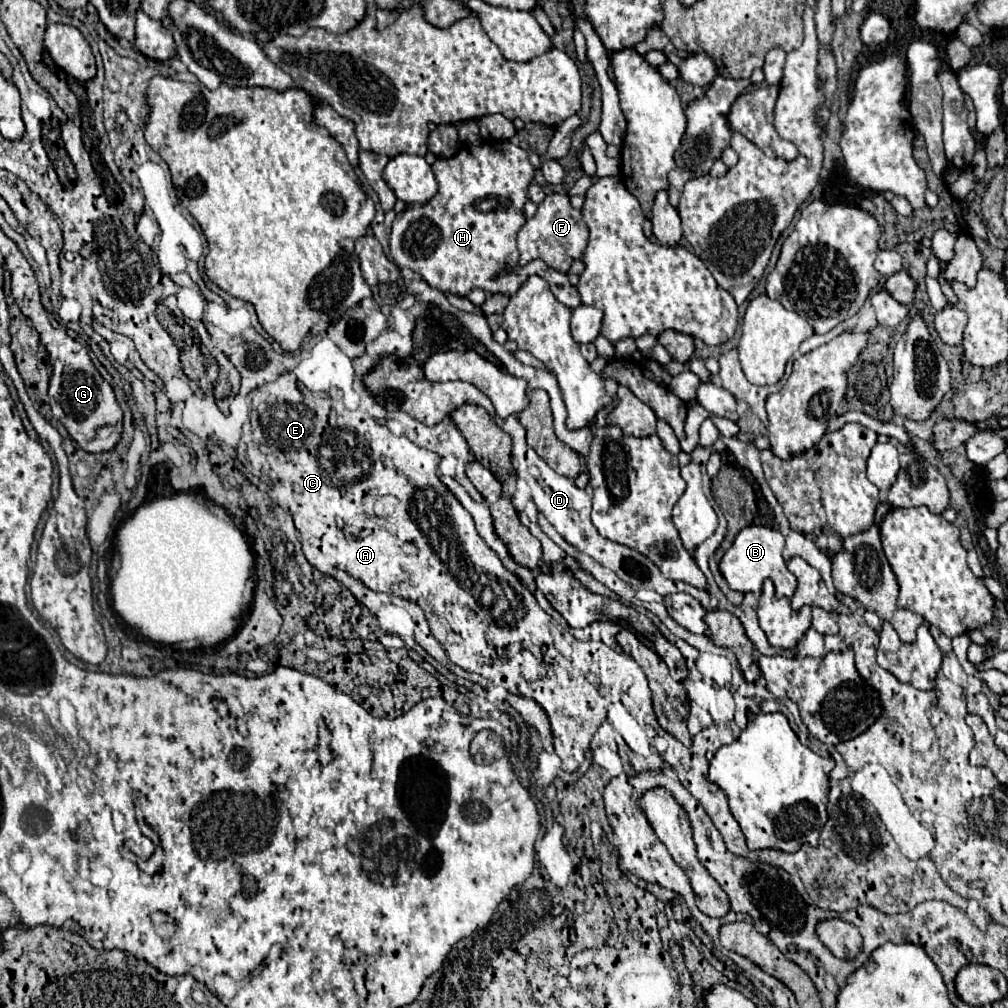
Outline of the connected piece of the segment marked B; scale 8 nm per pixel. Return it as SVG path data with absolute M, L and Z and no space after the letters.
M750 525L738 533L732 547L722 557L720 571L726 577L730 589L734 591L760 595L764 579L772 579L776 587L776 595L790 599L792 593L796 591L796 577L786 569L786 561L782 559L782 549L784 549L784 537L780 531L762 525Z

